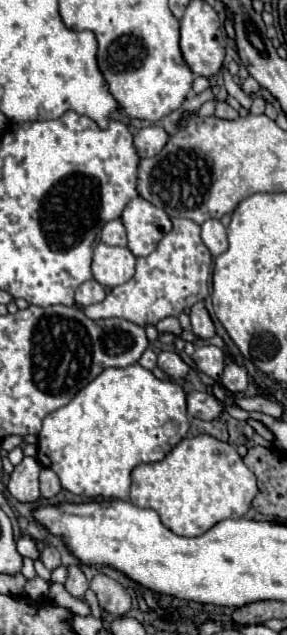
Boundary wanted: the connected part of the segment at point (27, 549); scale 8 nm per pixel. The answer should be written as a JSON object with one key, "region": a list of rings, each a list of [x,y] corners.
{"region":[[[21,533],[19,537],[17,537],[17,549],[19,549],[19,553],[23,555],[23,557],[29,557],[31,561],[35,561],[35,559],[39,559],[39,549],[37,549],[37,543],[35,543],[35,539],[29,535],[29,533]]]}

